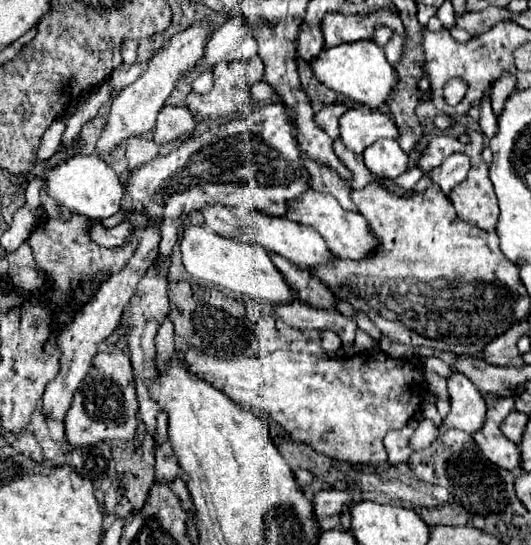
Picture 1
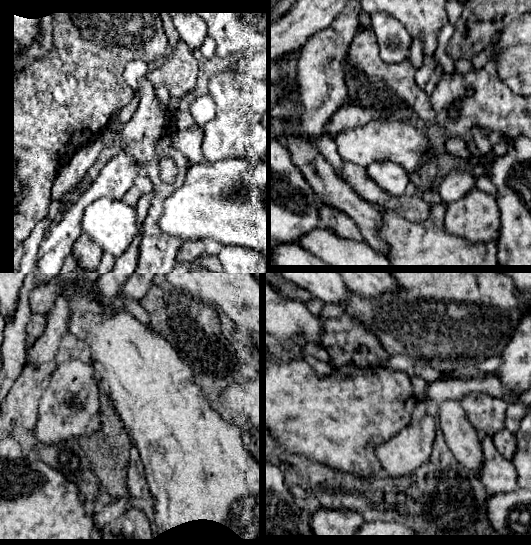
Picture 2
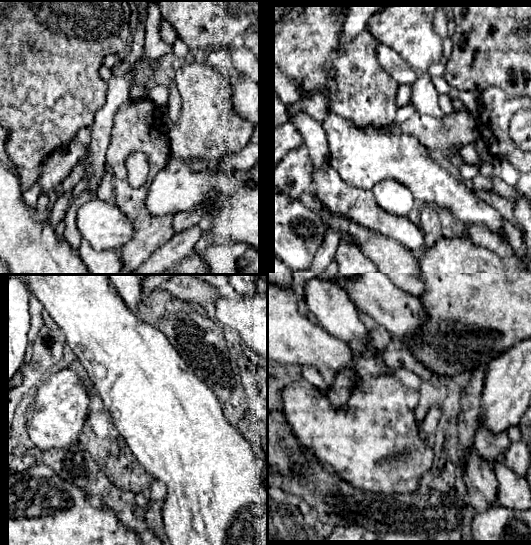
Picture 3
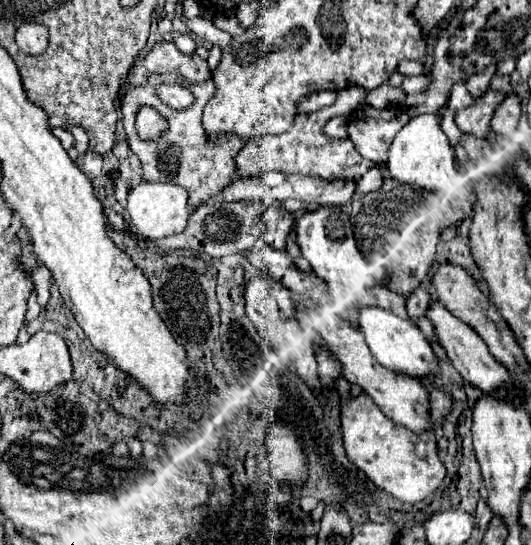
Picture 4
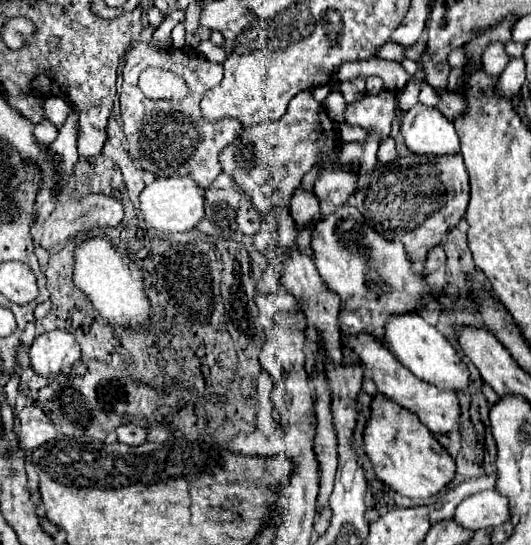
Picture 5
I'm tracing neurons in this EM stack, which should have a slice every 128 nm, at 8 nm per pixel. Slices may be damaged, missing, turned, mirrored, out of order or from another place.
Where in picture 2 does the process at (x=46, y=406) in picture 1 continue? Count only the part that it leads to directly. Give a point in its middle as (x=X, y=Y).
(x=157, y=253)

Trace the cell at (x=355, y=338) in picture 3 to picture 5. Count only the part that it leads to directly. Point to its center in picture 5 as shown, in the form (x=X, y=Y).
(x=419, y=347)

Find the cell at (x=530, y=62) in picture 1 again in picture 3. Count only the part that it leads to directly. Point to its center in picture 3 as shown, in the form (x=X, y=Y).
(x=494, y=29)

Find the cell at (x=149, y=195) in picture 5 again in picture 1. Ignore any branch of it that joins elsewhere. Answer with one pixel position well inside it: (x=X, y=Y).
(x=83, y=184)

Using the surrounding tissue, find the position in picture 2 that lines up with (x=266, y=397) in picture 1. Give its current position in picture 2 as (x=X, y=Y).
(x=247, y=411)

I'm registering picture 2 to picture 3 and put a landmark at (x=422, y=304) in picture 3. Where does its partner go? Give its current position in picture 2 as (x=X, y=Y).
(x=421, y=297)

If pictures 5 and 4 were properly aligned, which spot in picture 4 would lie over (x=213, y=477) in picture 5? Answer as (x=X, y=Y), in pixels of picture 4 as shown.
(x=201, y=481)

